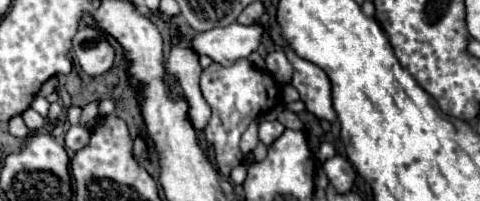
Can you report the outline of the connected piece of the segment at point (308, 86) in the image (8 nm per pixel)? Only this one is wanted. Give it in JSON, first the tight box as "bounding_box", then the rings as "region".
{"bounding_box":[285,47,337,123],"region":[[[291,47],[285,49],[285,55],[295,69],[291,85],[299,91],[303,103],[307,105],[307,111],[329,123],[337,121],[337,113],[331,101],[331,81],[327,73],[315,63],[301,59]]]}

